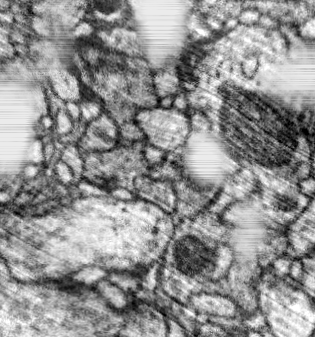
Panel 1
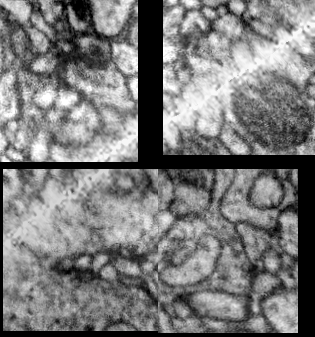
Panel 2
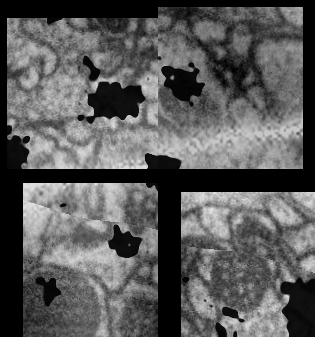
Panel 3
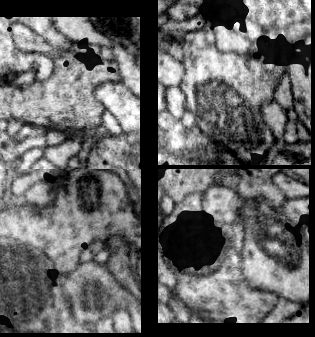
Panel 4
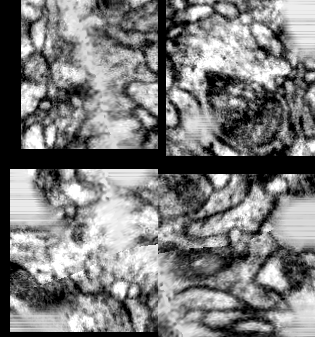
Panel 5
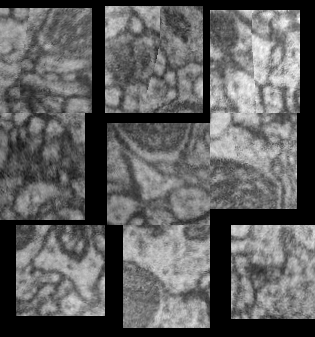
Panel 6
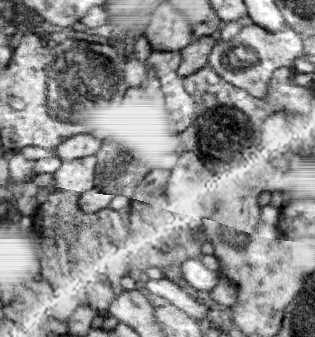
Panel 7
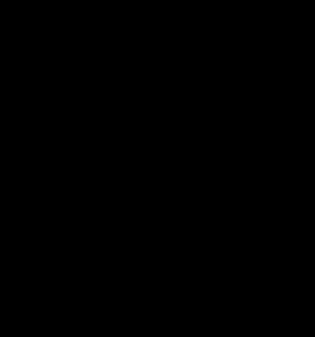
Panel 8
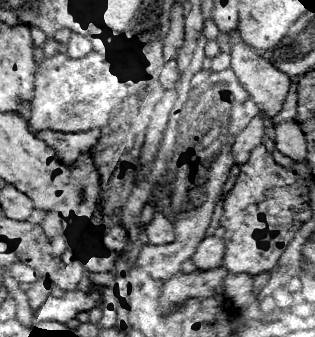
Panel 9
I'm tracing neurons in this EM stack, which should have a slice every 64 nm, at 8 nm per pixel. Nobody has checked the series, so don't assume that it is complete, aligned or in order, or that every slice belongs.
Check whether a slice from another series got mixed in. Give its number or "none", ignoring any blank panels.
9

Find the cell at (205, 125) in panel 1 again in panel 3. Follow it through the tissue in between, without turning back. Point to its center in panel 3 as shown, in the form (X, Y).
(156, 113)

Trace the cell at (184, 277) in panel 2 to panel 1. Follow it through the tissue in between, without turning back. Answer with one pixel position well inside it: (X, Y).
(224, 254)

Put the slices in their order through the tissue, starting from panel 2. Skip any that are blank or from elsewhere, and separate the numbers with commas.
2, 1, 5, 7, 6, 4, 3

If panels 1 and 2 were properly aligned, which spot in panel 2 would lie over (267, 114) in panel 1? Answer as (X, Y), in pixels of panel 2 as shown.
(279, 94)

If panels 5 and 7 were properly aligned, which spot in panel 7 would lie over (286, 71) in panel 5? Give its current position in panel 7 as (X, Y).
(30, 36)

